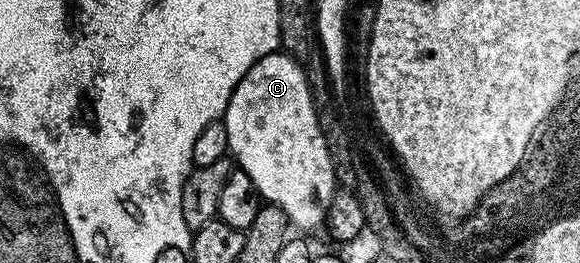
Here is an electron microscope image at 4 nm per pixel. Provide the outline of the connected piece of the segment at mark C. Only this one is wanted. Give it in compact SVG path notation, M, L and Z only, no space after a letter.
M273 53L271 55L259 56L254 66L240 78L238 85L233 87L230 101L226 104L222 112L222 122L226 129L226 137L228 138L228 150L231 158L234 160L235 166L239 170L245 171L250 177L250 181L254 181L261 200L265 204L280 207L293 228L301 227L304 231L312 231L315 227L323 228L325 226L328 218L328 205L332 202L332 196L338 190L338 180L336 178L336 166L332 164L332 158L330 157L328 146L324 140L324 134L320 128L320 119L316 116L316 106L312 100L312 91L308 88L308 77L305 68L301 64L299 67L292 59L295 58L288 53Z

